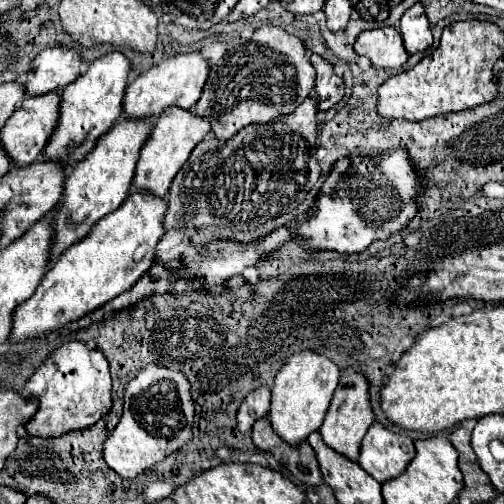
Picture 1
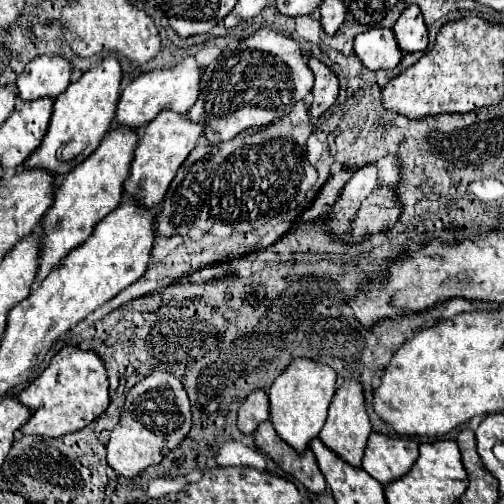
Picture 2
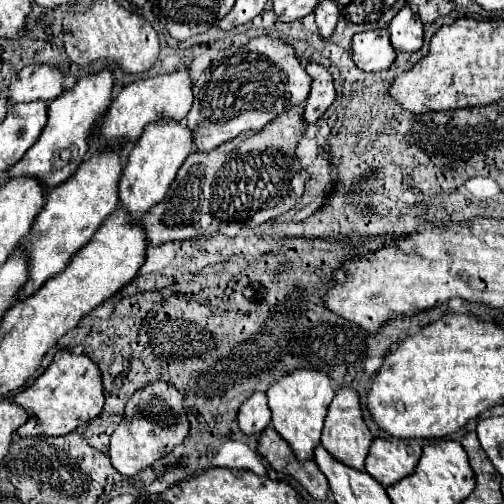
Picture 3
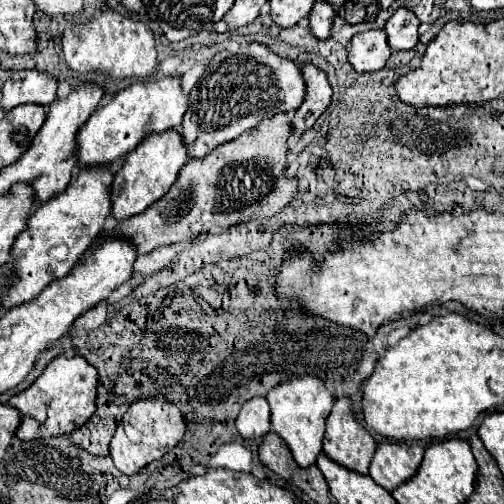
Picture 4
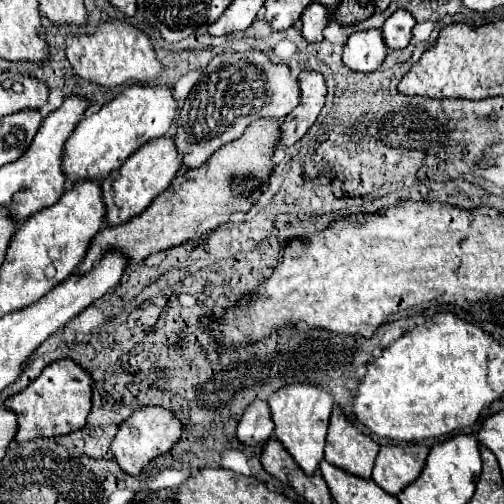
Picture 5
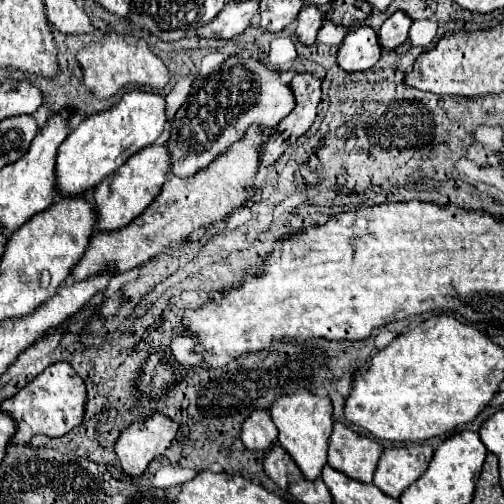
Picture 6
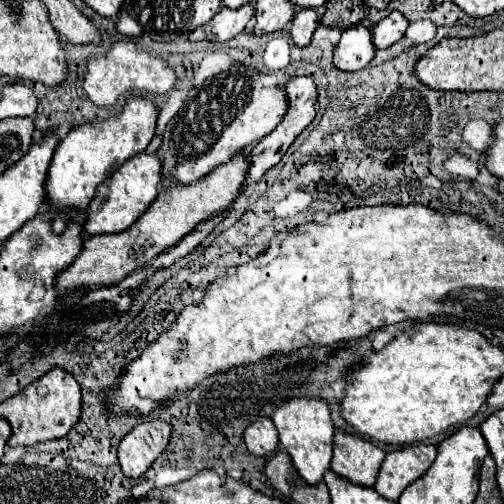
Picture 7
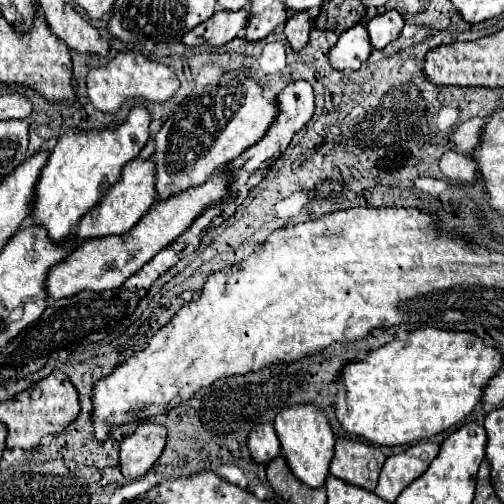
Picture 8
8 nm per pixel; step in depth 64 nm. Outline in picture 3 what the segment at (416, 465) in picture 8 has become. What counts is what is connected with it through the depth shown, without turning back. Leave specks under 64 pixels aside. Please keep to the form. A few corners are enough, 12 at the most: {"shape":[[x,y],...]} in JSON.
{"shape":[[374,438],[366,472],[384,488],[418,464],[418,442]]}

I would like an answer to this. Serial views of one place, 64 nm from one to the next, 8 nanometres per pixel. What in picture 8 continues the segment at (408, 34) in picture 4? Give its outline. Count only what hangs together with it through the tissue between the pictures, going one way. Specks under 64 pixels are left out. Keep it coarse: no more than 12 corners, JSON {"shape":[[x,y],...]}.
{"shape":[[396,10],[366,24],[374,48],[400,36],[404,18]]}

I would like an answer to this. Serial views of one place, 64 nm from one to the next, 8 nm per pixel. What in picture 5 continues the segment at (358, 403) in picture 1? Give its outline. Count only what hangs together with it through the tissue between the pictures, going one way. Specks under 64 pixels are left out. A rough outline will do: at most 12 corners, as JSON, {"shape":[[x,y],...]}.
{"shape":[[340,406],[330,416],[326,460],[370,478],[380,446]]}

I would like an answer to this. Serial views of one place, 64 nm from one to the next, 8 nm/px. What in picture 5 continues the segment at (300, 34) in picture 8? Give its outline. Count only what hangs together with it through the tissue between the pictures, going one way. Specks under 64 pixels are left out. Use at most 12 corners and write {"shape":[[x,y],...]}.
{"shape":[[312,2],[302,16],[308,42],[322,42],[330,12]]}

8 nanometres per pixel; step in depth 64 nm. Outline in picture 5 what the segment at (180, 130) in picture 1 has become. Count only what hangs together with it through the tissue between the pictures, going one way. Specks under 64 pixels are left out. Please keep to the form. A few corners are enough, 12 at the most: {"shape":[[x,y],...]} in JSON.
{"shape":[[172,138],[142,144],[102,180],[106,220],[144,212],[182,160]]}

